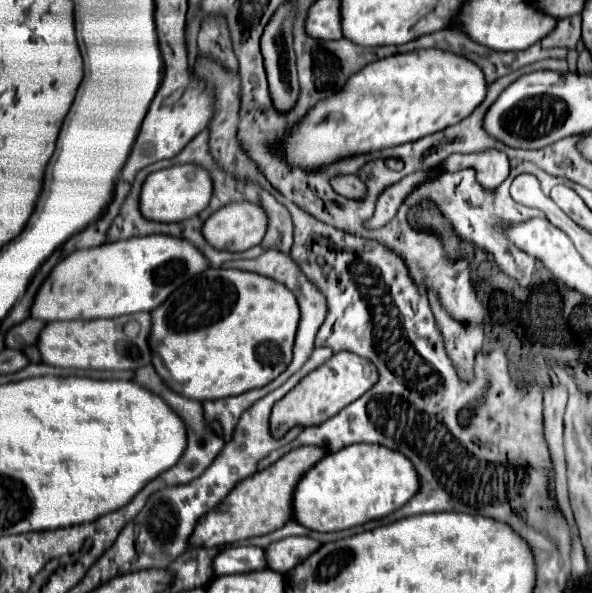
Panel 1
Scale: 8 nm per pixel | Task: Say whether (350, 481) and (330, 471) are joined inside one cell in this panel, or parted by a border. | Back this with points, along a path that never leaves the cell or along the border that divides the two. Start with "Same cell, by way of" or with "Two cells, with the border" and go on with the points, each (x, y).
Same cell, by way of (347, 489)

